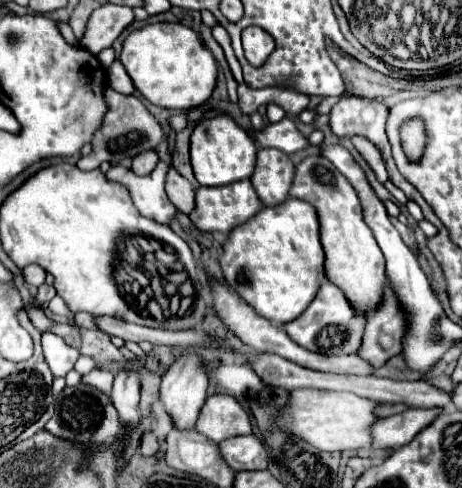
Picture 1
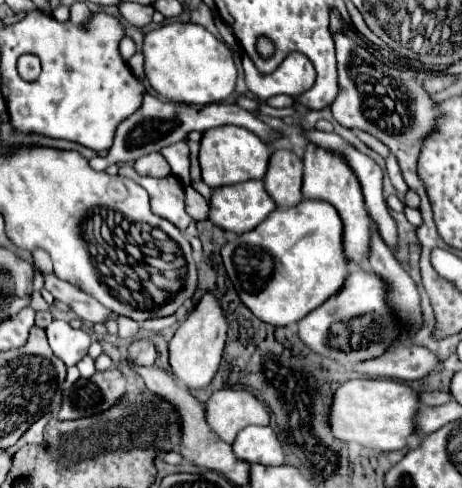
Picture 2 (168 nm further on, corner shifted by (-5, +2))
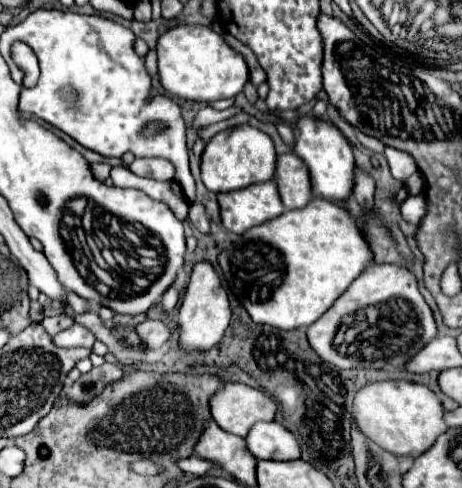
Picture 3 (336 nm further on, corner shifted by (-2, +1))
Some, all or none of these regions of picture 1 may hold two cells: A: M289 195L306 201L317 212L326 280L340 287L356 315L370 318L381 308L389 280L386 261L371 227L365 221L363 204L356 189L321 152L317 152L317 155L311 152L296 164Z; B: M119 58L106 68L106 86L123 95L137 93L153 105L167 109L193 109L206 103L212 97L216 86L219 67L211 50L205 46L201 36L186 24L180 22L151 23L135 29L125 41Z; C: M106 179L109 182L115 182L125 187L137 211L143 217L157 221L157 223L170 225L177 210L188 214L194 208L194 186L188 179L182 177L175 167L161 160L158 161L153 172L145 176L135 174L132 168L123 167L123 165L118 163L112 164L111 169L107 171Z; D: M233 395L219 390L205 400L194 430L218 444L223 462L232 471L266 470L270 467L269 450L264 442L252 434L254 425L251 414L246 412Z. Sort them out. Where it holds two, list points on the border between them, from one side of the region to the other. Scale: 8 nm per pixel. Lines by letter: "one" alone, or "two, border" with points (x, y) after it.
A: one
B: two, border (118, 59), (128, 76), (136, 92)
C: two, border (169, 165), (163, 183), (164, 191), (166, 197), (178, 209)
D: two, border (251, 434), (238, 434), (217, 443)

